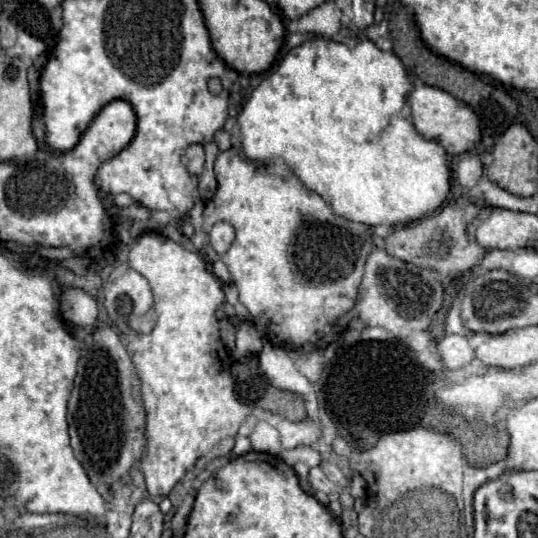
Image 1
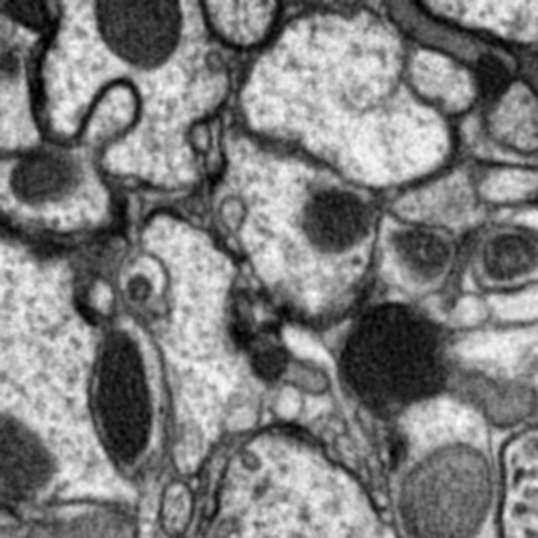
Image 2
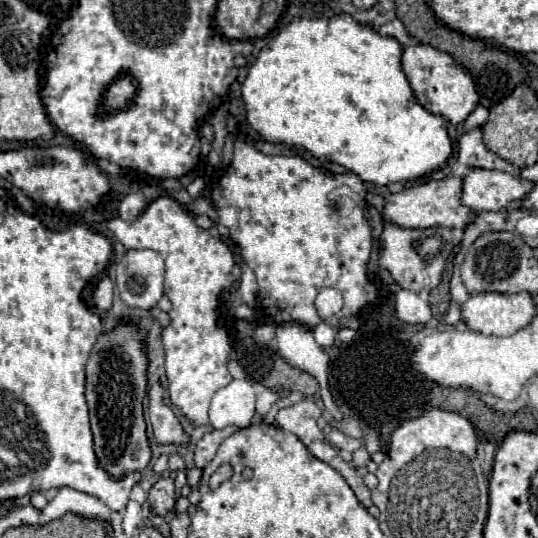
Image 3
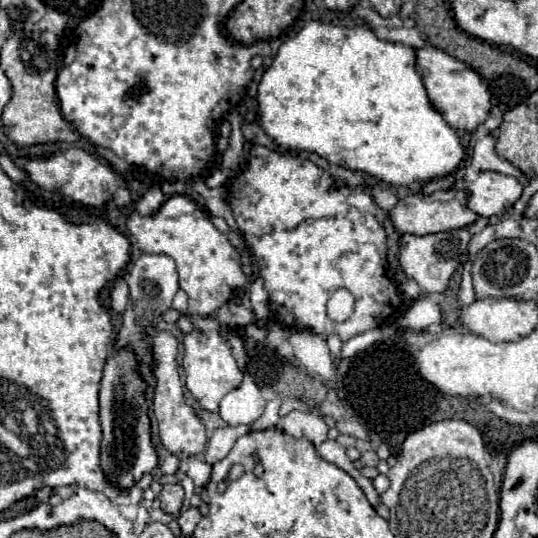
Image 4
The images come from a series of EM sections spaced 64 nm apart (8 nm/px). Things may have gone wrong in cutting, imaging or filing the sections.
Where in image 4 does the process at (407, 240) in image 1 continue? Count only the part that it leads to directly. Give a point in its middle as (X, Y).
(419, 215)

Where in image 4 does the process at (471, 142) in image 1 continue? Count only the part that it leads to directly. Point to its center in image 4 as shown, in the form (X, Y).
(459, 92)

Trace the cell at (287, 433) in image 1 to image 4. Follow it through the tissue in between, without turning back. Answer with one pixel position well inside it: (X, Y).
(297, 425)

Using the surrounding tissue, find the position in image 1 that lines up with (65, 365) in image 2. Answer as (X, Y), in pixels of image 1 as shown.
(44, 377)

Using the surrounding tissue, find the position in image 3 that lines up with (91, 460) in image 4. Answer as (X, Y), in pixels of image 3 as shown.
(80, 461)

